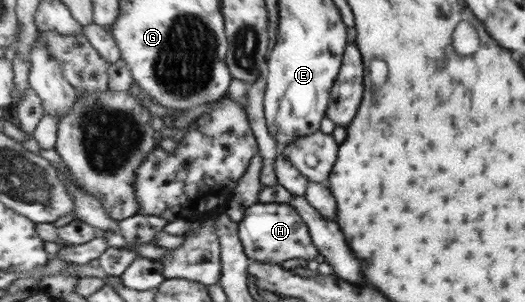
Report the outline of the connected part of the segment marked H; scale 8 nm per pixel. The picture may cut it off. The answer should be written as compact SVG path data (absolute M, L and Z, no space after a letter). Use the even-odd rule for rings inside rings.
M258 203L248 208L246 216L239 222L239 233L246 254L251 260L270 264L282 264L286 260L301 258L302 260L314 260L320 254L318 247L311 237L309 226L301 217L301 214L290 203Z

